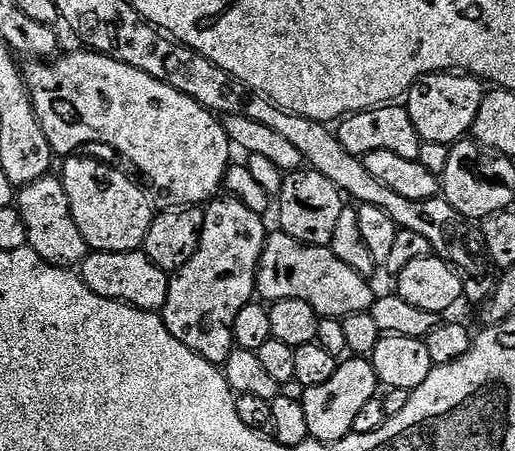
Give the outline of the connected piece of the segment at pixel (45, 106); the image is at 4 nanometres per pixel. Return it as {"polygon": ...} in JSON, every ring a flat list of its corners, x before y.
{"polygon":[[63,52,53,59,38,59,24,69,36,119,55,154,77,154,81,145,111,145,150,180,149,188,152,193,154,188,153,196,156,201,158,196,157,204,162,204,163,210,202,207,215,200,226,180,226,170,232,164,232,142,225,124,188,95,152,79,144,71,136,71,136,67,128,67,103,53,81,52]]}

